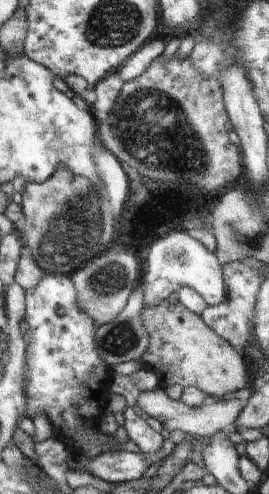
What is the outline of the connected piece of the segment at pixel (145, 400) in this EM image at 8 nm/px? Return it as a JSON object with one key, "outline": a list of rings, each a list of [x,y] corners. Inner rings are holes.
{"outline":[[[158,387],[148,392],[141,392],[138,395],[136,408],[143,416],[151,416],[158,419],[167,431],[184,431],[190,435],[197,437],[210,438],[214,433],[223,429],[227,431],[233,430],[238,415],[241,413],[242,405],[238,399],[219,401],[219,403],[211,403],[211,405],[201,405],[198,408],[192,408],[185,405],[181,400],[173,400],[165,394],[163,388]]]}

